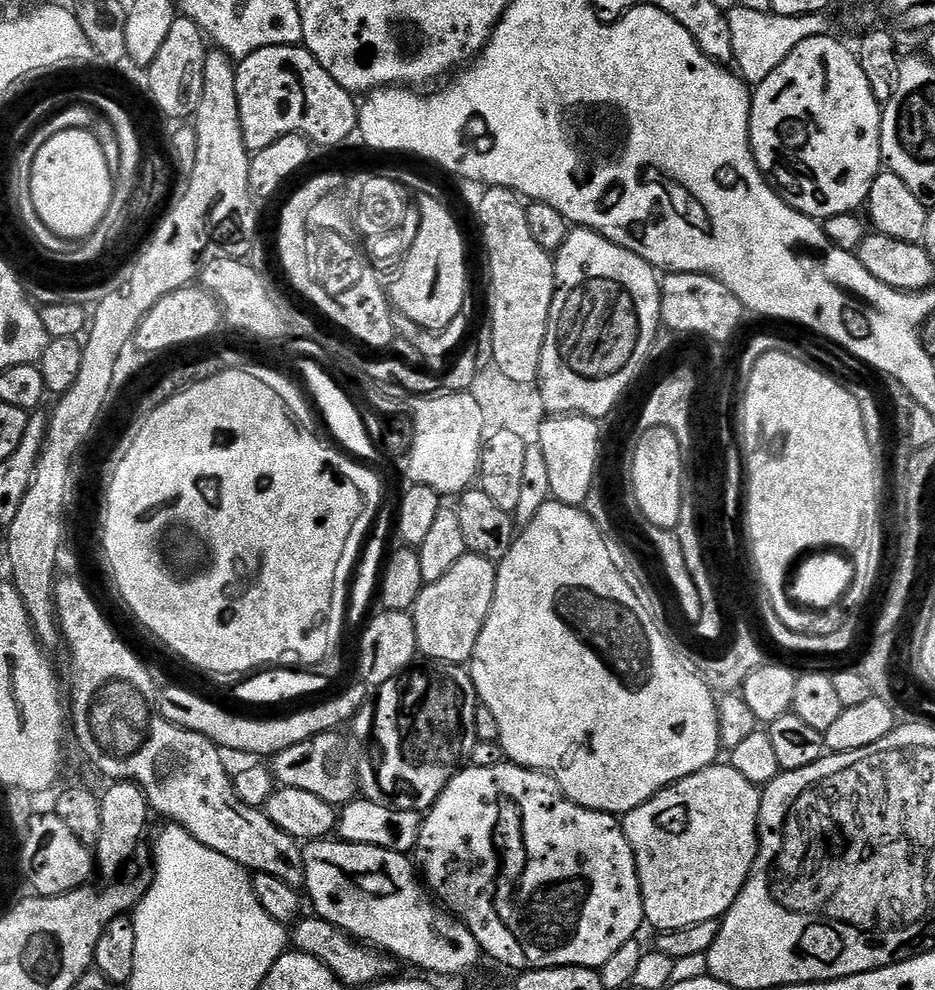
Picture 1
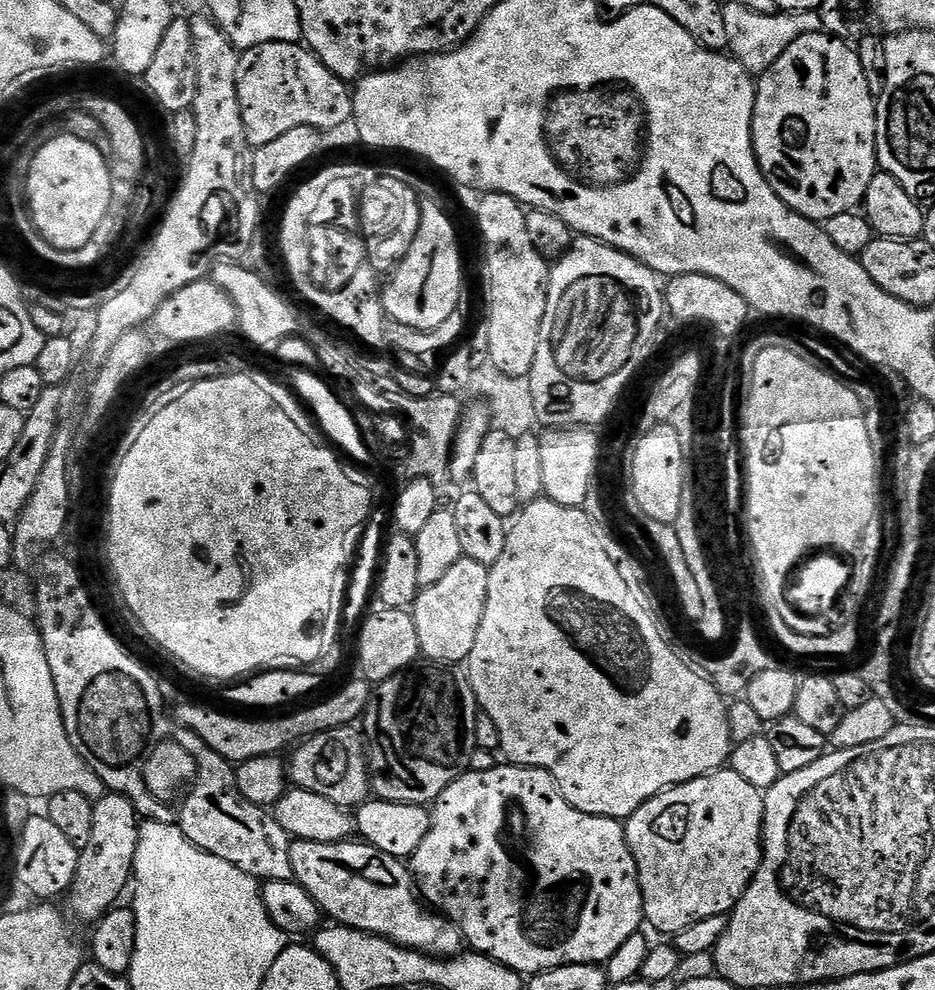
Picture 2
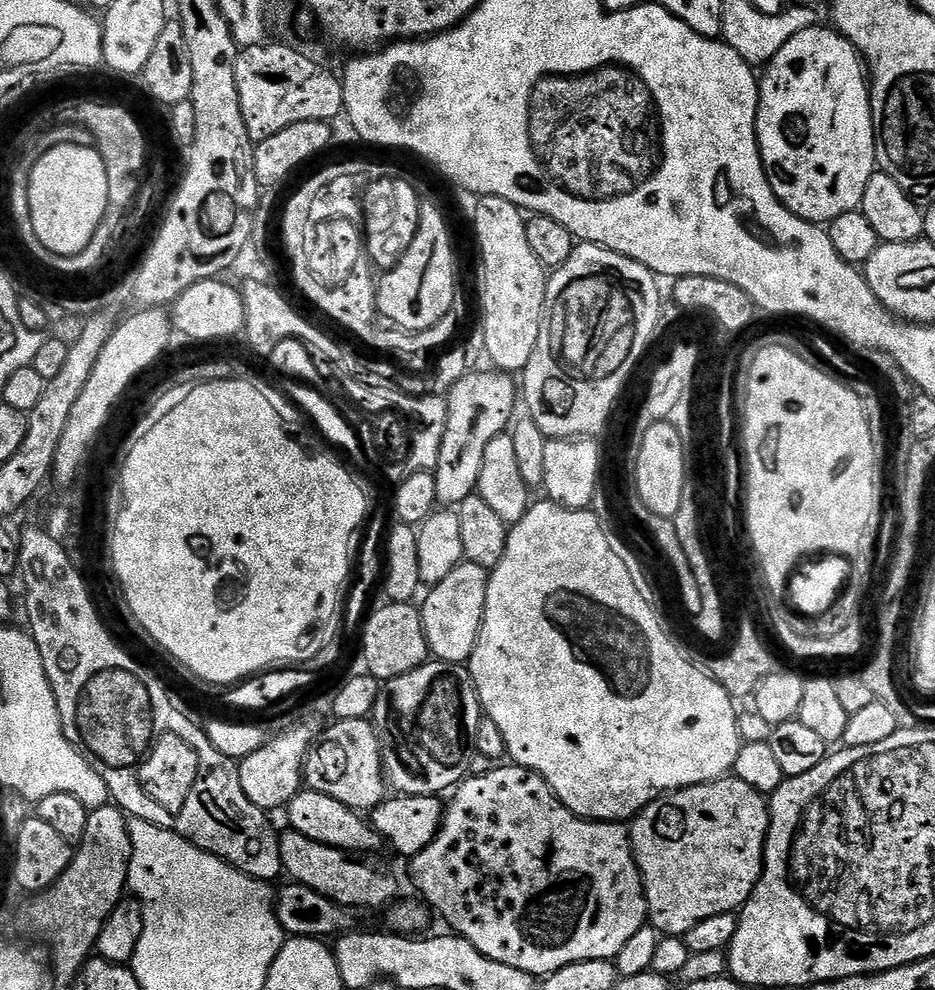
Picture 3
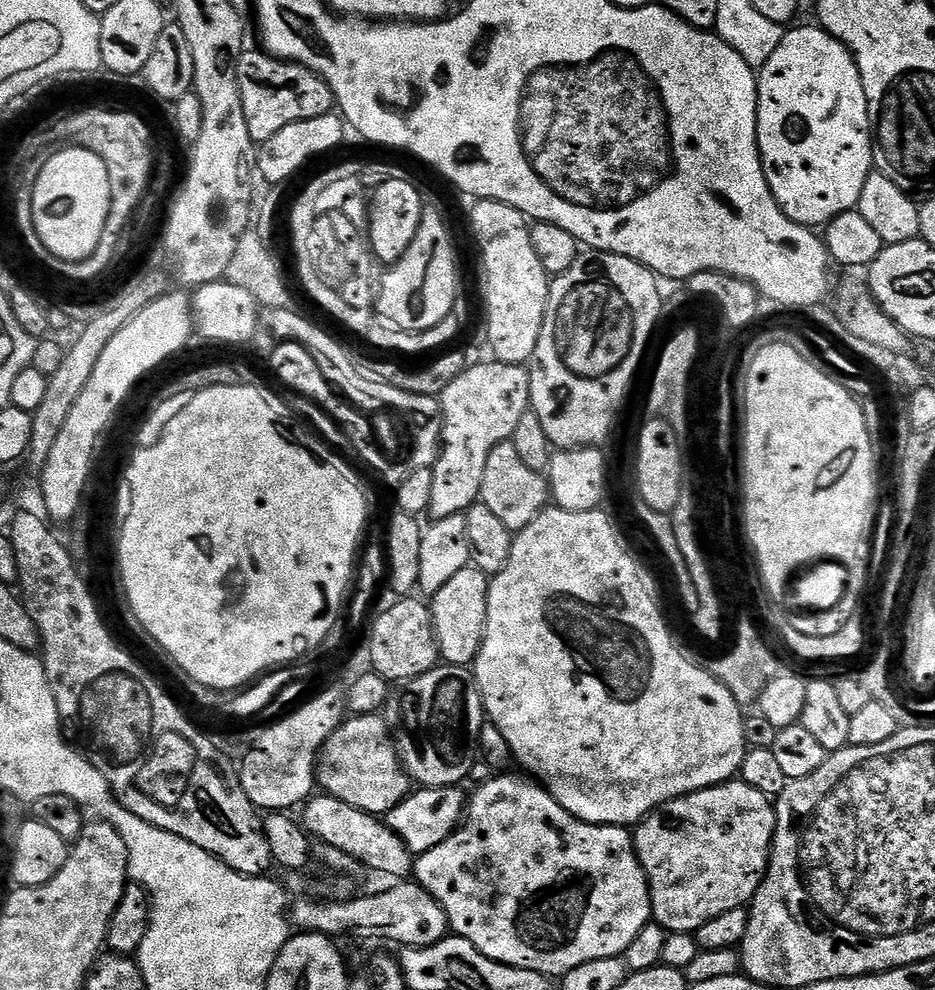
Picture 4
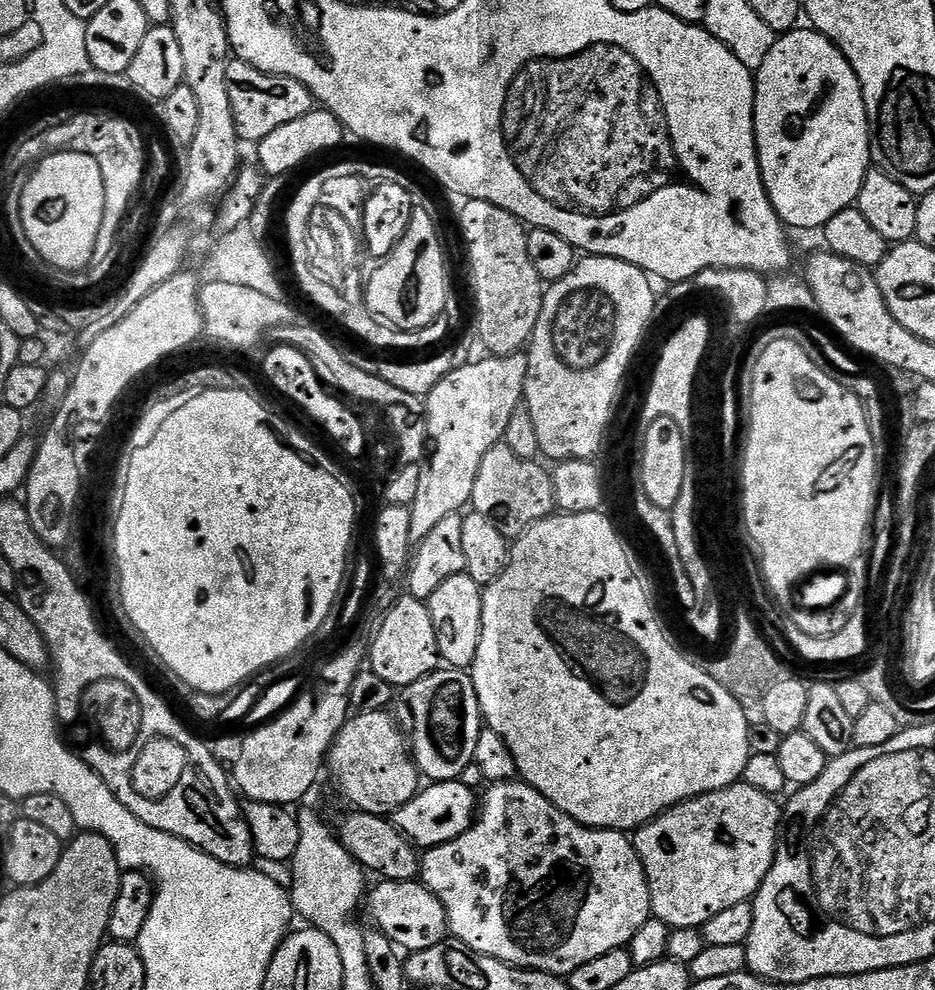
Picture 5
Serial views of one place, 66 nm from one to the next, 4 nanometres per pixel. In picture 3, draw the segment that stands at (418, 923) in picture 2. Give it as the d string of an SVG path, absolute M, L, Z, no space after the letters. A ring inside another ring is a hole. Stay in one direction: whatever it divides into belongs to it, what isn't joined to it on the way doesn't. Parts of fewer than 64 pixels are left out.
M291 830L281 831L279 838L283 871L289 872L292 875L289 877L295 883L305 884L318 894L330 898L335 904L341 904L349 910L380 907L383 909L397 899L395 878L390 873L383 872L378 865L371 864L368 861L371 859L357 858L343 852L341 848L331 848L322 842L314 842L306 838L306 834L298 834Z

